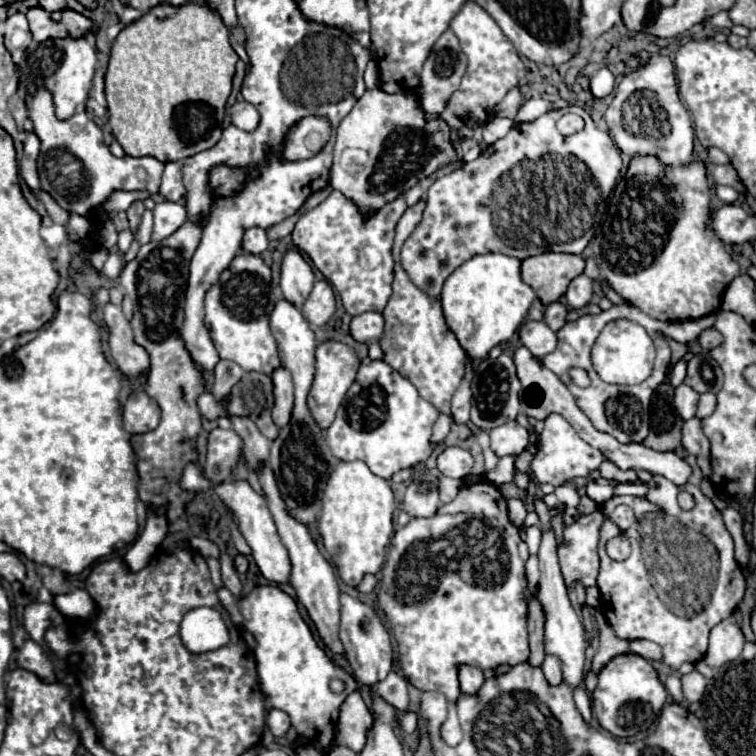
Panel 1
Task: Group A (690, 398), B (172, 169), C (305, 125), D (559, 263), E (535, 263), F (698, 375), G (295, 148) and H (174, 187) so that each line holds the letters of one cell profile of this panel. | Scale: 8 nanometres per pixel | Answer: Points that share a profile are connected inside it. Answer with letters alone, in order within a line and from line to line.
A
B H
C G
D E
F

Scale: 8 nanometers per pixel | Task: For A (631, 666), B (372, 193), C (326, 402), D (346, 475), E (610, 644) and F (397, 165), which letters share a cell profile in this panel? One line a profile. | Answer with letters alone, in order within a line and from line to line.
A
B F
C
D
E

